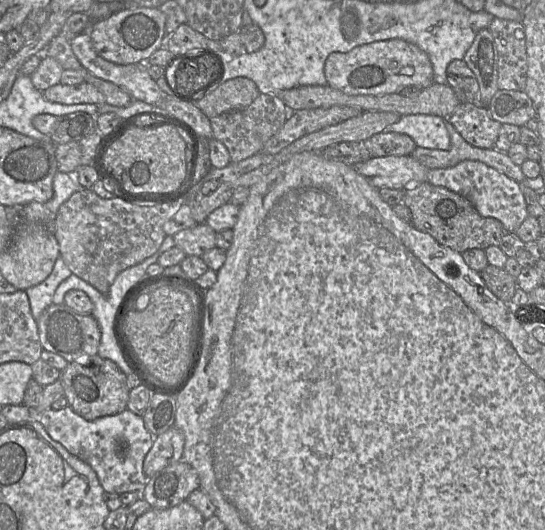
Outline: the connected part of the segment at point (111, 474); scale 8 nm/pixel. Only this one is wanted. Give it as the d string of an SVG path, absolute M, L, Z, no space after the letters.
M66 406L57 411L51 408L45 410L38 416L38 421L54 441L90 465L105 492L122 494L135 491L142 496L147 484L144 459L154 442L154 436L145 427L142 416L125 409L116 415L87 421Z

